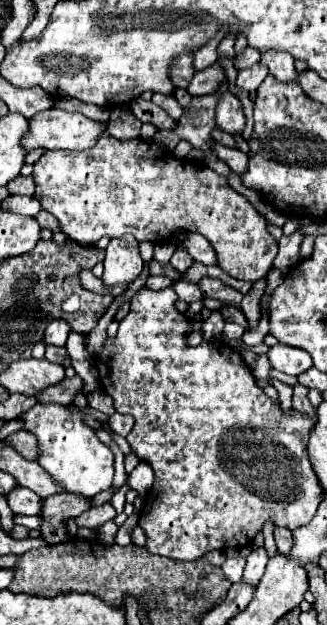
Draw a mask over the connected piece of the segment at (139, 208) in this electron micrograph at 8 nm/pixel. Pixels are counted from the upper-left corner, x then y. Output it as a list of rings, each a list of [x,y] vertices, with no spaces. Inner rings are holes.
[[[103,133],[95,147],[87,151],[47,151],[35,163],[33,177],[37,183],[35,197],[41,201],[43,209],[55,215],[63,227],[63,233],[81,245],[95,245],[103,235],[121,237],[123,233],[135,235],[139,241],[167,241],[171,231],[197,231],[209,239],[217,251],[219,267],[235,279],[259,281],[273,267],[277,255],[277,243],[267,231],[267,221],[253,209],[253,205],[229,187],[223,175],[217,175],[211,167],[195,165],[187,159],[175,159],[165,147],[153,141],[117,141],[115,137]],[[141,177],[141,191],[131,191]]]

